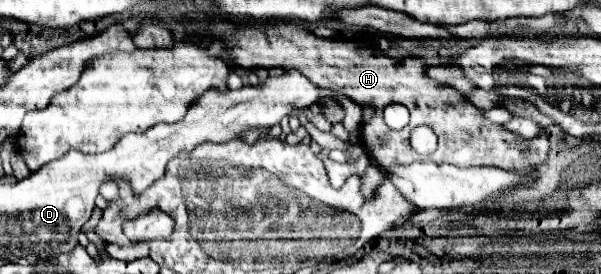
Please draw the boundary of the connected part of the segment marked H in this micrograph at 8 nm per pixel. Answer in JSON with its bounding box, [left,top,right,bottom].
[220,23,548,169]

